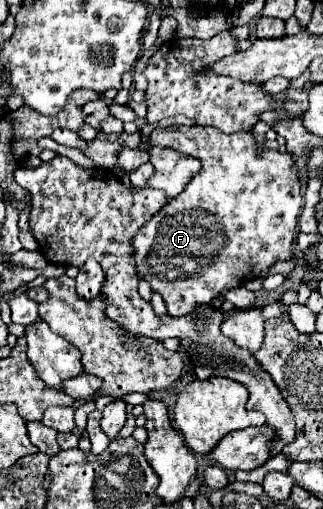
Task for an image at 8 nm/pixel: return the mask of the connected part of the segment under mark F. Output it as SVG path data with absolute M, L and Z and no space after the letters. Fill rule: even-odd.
M168 126L152 132L152 144L176 148L182 154L196 156L202 162L200 172L186 188L170 198L132 238L136 272L154 292L160 292L170 316L186 316L198 306L210 304L230 288L242 286L276 262L294 258L294 238L298 236L298 220L302 212L302 192L296 164L290 154L256 146L250 132L222 134L204 126Z

